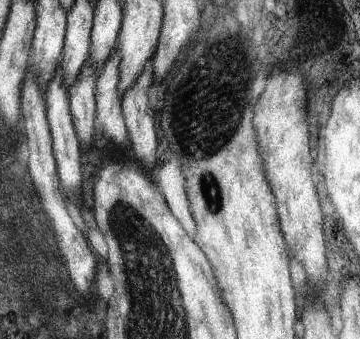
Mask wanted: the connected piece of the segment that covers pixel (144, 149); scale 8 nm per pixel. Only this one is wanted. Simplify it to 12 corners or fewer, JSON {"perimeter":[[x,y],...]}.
{"perimeter":[[149,60],[122,96],[133,160],[155,166],[157,122]]}

